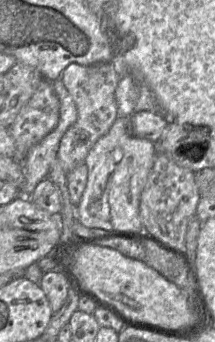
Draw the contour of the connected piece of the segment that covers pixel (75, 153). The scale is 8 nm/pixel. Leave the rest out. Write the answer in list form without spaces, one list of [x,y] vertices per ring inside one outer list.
[[[106,62],[93,65],[69,64],[60,76],[71,95],[76,108],[77,120],[65,132],[60,140],[57,159],[66,175],[76,167],[85,164],[85,159],[95,143],[108,133],[117,115],[115,90],[121,78],[116,63]]]

